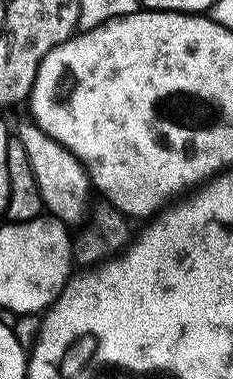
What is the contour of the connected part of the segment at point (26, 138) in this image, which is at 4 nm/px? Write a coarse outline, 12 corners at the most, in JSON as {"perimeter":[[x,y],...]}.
{"perimeter":[[34,122],[17,138],[44,209],[67,226],[93,197],[88,169]]}

